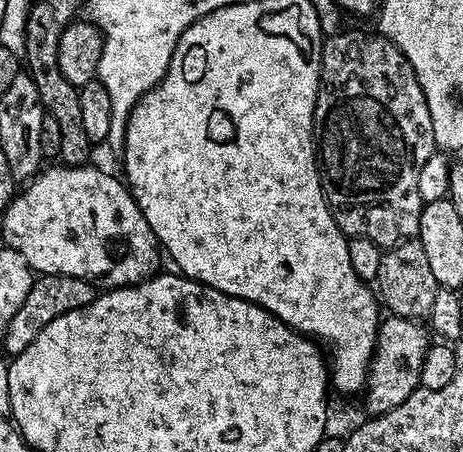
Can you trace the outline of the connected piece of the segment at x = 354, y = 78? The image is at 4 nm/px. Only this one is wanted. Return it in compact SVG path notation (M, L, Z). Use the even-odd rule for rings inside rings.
M333 31L324 38L321 46L321 82L317 88L317 102L313 112L313 143L317 150L317 163L321 170L321 186L329 204L331 215L335 223L346 237L371 239L382 251L394 249L404 241L411 241L417 237L421 206L423 204L419 193L419 173L427 159L432 157L437 149L435 131L431 127L431 111L427 107L427 99L423 95L423 87L419 87L419 79L411 67L409 60L399 51L395 43L391 43L380 32L373 33L341 33Z

